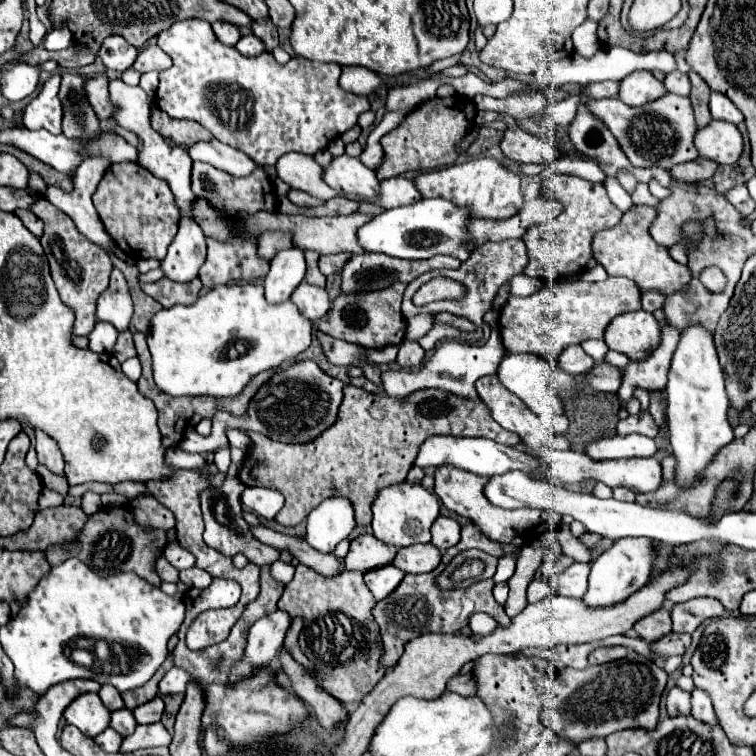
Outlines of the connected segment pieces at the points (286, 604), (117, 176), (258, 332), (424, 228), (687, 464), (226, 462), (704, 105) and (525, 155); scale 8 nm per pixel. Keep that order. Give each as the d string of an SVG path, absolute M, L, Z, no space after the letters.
M304 564L296 566L292 582L286 586L278 610L300 616L304 628L300 632L300 648L314 664L310 674L318 686L342 704L358 704L386 674L380 664L382 638L372 616L376 600L364 584L362 574L342 570L338 578L322 578Z
M136 162L112 164L100 180L92 202L102 218L106 232L130 258L162 260L166 256L166 250L176 236L180 218L180 210L166 182L154 178L146 168Z
M302 282L292 294L292 302L286 300L280 304L270 304L264 298L262 284L220 284L210 288L190 306L178 304L160 310L152 318L148 330L148 348L152 354L154 380L158 388L170 396L236 396L256 374L264 370L274 370L282 366L286 360L294 360L300 352L304 352L310 346L312 322L318 322L330 310L330 298L326 288Z
M422 198L406 206L384 210L358 230L358 238L366 252L384 252L406 260L428 260L436 254L446 254L464 262L476 250L476 242L468 232L472 218L468 206L458 206L442 198Z
M686 326L680 334L668 372L668 430L672 454L678 460L676 476L680 486L690 486L698 474L710 464L722 446L734 440L728 424L728 398L724 390L724 374L718 364L712 334L700 326Z
M224 448L224 450L216 452L216 454L214 454L214 464L216 464L218 472L226 474L226 472L228 472L228 468L230 468L230 450L228 450L228 448Z
M688 72L690 82L692 82L692 92L690 92L690 100L692 100L692 108L694 108L694 116L696 116L696 124L698 128L704 128L712 116L708 110L708 98L710 98L710 86L696 74L696 72Z
M504 114L502 122L506 124L506 132L500 142L500 148L506 158L510 158L518 164L546 164L546 166L550 166L560 156L560 152L556 150L556 146L552 142L548 142L546 138L536 138L528 132L520 130L512 116Z

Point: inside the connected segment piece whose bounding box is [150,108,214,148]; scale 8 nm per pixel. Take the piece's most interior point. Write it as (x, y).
(182, 133)

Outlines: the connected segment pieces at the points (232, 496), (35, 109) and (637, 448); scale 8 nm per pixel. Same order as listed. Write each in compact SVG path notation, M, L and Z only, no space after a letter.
M226 476L226 480L220 486L208 486L206 490L202 490L200 494L200 506L202 506L202 516L204 516L204 540L210 548L226 554L226 556L234 556L238 552L244 552L246 558L258 566L264 564L272 564L276 560L280 560L280 552L278 548L270 548L258 540L254 540L254 536L248 530L248 524L242 518L242 504L240 504L240 494L246 486L242 482L238 482L236 476Z
M52 76L42 92L32 98L32 102L24 110L24 126L30 130L44 128L52 134L60 134L60 122L62 122L62 106L58 102L58 86L60 86L60 76Z
M644 434L608 436L592 440L584 446L584 452L592 460L624 460L624 458L650 458L656 454L656 442Z

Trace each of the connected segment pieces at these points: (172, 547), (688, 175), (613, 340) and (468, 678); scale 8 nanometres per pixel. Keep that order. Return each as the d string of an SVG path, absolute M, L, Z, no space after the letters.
M172 540L172 542L164 548L164 556L166 556L166 560L168 560L174 568L178 568L178 570L184 570L184 568L192 568L192 566L194 566L194 556L192 556L186 548L182 548L182 546L178 544L178 540Z
M696 158L694 162L684 162L684 164L678 164L670 170L672 178L680 180L680 182L702 182L702 180L708 180L714 176L718 164L708 160L708 158Z
M644 310L620 314L606 328L604 342L610 350L622 352L630 360L644 360L660 344L660 322Z
M458 674L446 682L448 692L456 692L462 696L476 696L476 676L474 674Z

